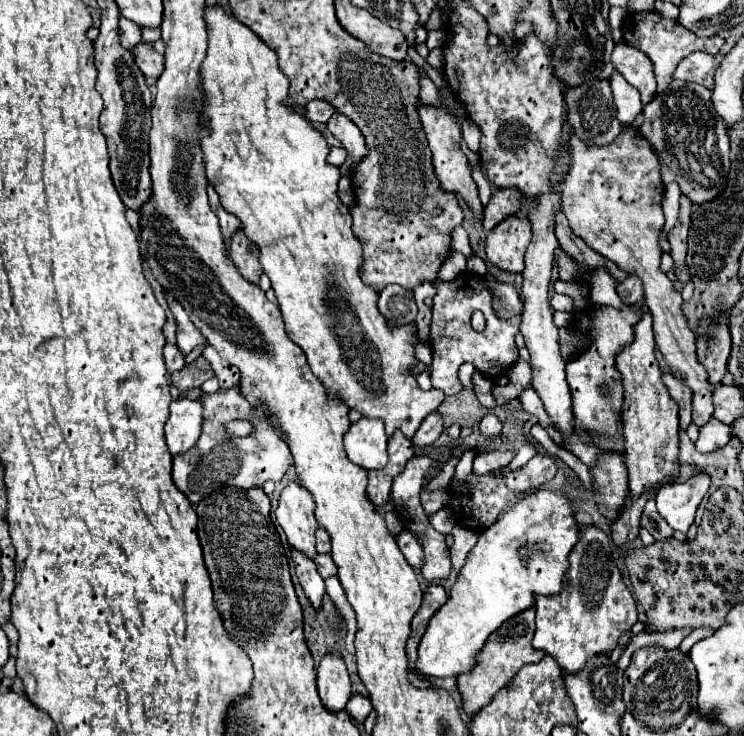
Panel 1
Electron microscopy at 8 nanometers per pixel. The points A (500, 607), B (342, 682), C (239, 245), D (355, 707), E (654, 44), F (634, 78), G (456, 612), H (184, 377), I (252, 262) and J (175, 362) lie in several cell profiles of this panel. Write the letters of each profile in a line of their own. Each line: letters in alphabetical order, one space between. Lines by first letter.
A G
B
C I
D
E
F
H
J

